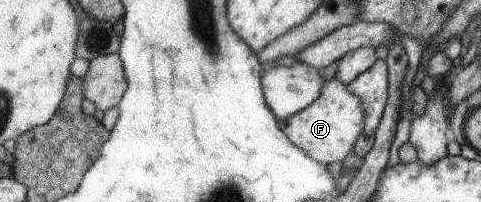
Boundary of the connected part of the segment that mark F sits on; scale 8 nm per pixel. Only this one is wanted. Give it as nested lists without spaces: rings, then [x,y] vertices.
[[[337,78],[326,81],[322,93],[311,106],[282,120],[285,135],[314,160],[328,166],[342,162],[352,153],[357,141],[363,136],[366,115],[357,94]]]

